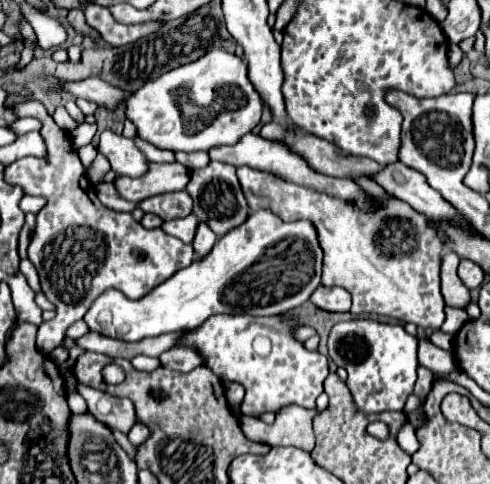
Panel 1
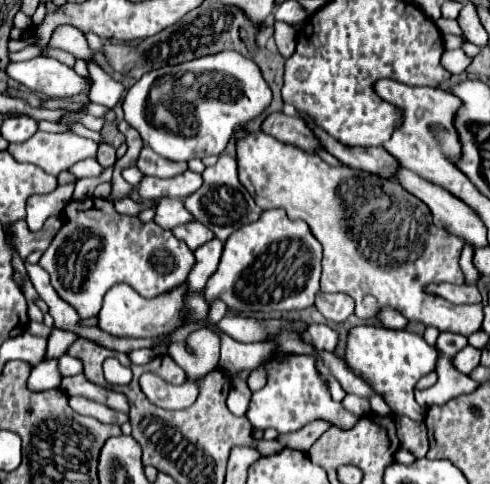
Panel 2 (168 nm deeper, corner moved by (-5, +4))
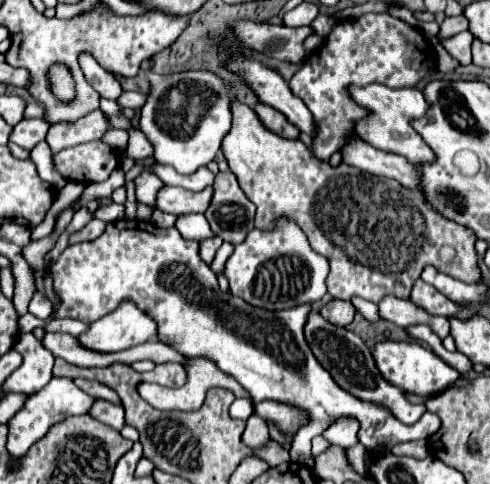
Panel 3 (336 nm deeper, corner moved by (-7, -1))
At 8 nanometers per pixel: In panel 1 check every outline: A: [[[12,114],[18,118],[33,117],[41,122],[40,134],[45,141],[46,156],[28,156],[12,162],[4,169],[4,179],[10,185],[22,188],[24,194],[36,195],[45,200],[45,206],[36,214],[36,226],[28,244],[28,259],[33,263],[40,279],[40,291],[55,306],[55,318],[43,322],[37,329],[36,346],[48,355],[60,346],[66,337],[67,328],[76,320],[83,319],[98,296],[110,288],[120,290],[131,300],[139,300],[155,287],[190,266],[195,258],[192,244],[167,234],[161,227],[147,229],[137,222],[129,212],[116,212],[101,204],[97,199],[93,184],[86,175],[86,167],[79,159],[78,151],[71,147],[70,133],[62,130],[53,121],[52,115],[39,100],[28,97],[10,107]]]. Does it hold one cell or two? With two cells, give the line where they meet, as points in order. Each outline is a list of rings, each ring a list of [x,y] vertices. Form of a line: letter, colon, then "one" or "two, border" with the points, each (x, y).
A: one

